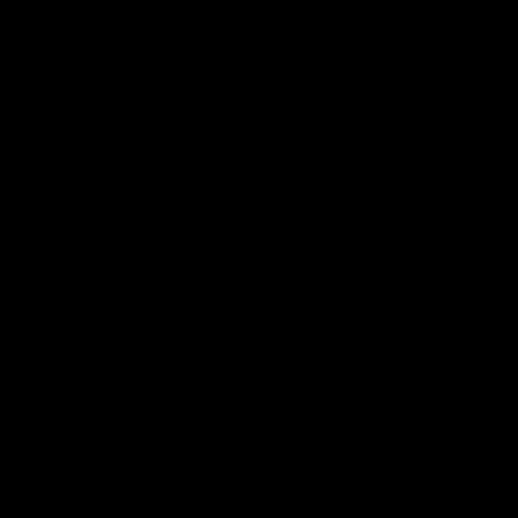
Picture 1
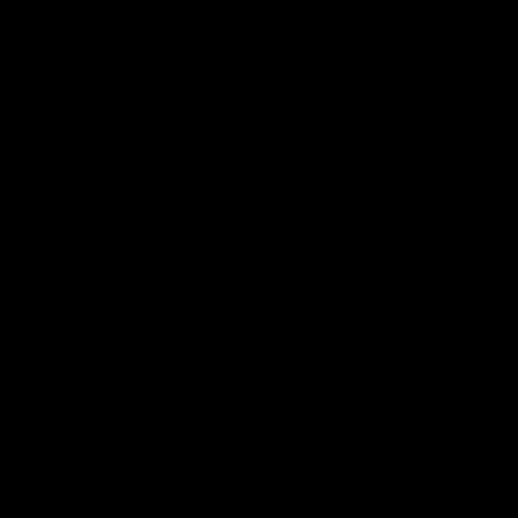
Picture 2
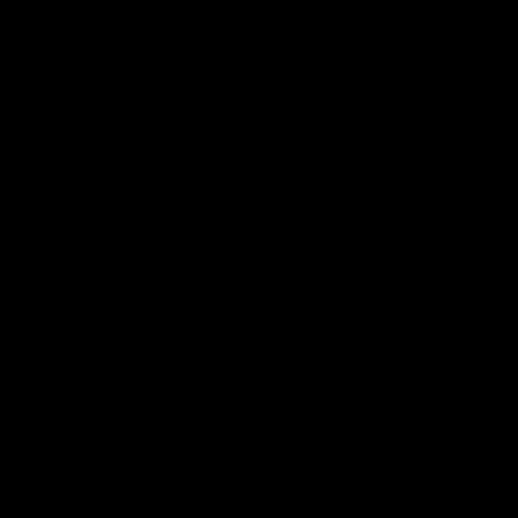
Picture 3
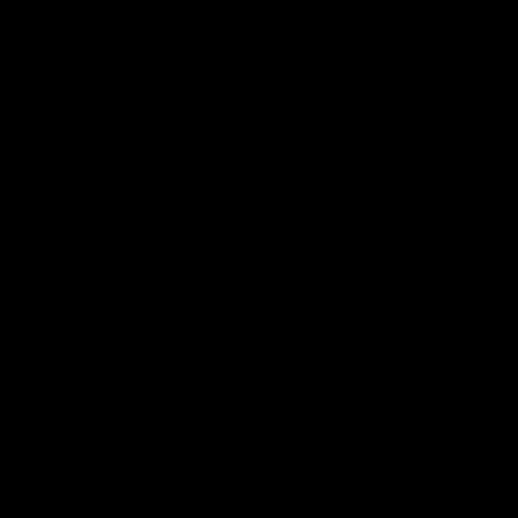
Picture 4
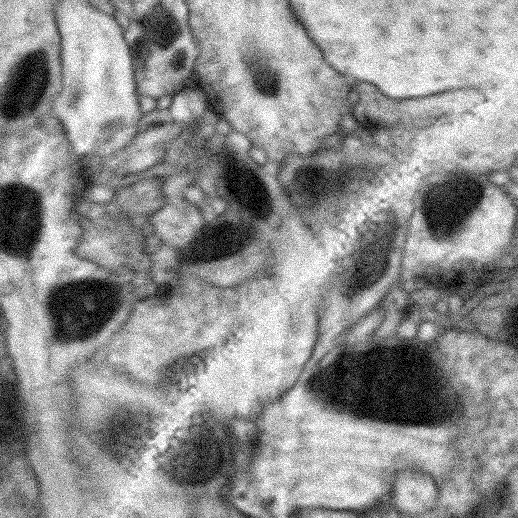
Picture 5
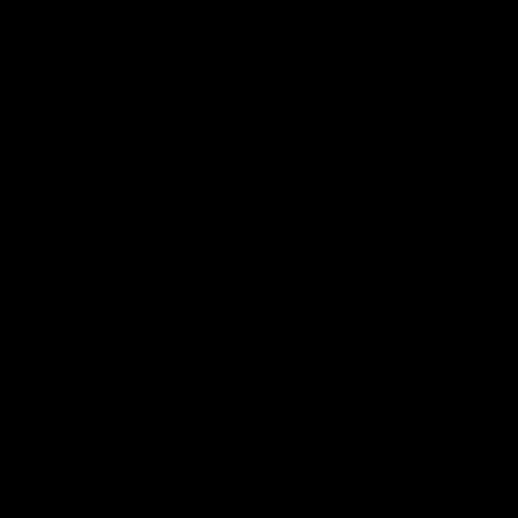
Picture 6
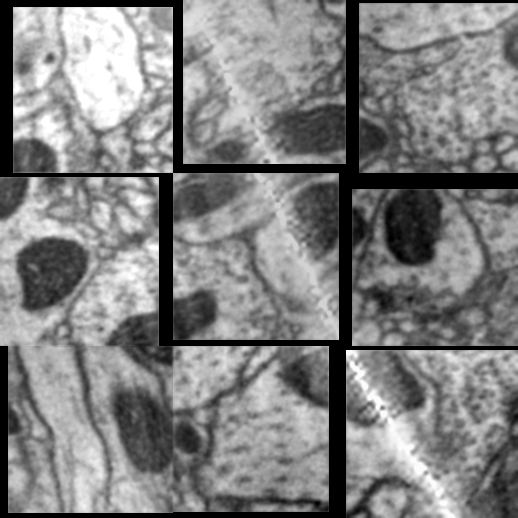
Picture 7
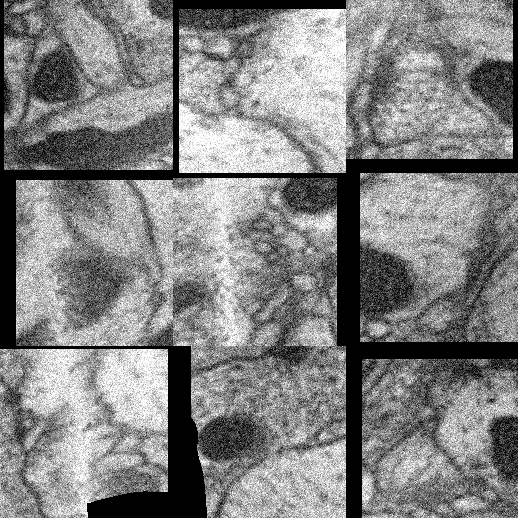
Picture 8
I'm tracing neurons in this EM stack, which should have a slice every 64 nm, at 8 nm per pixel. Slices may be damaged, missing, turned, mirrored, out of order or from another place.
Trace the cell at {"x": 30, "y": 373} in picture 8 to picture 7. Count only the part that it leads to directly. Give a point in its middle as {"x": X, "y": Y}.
{"x": 191, "y": 89}

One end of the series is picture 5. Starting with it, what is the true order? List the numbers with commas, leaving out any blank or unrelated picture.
5, 7, 8

